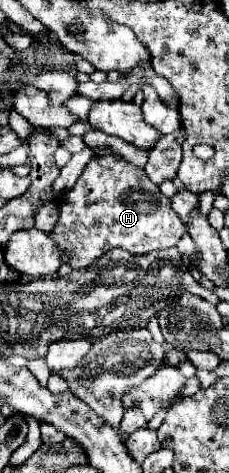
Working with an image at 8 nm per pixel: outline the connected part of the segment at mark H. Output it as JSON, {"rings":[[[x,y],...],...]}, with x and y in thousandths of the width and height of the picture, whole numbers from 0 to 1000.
{"rings":[[[406,330],[336,389],[266,414],[258,465],[214,503],[275,533],[275,554],[310,567],[371,567],[493,520],[633,537],[764,520],[799,495],[808,478],[755,448],[747,423],[694,406],[633,359],[581,355],[502,330]]]}

